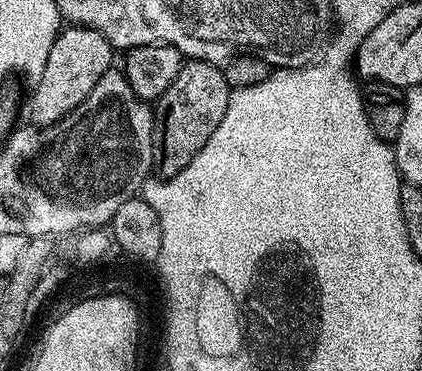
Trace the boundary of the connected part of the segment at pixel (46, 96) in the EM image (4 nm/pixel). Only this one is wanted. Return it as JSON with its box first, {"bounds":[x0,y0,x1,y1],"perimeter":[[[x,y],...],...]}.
{"bounds":[28,24,115,127],"perimeter":[[[70,24],[58,33],[43,71],[36,74],[37,86],[29,101],[28,120],[38,127],[64,122],[65,116],[76,114],[79,103],[95,91],[95,83],[114,68],[115,50],[111,42],[99,31],[88,29],[85,25]]]}

